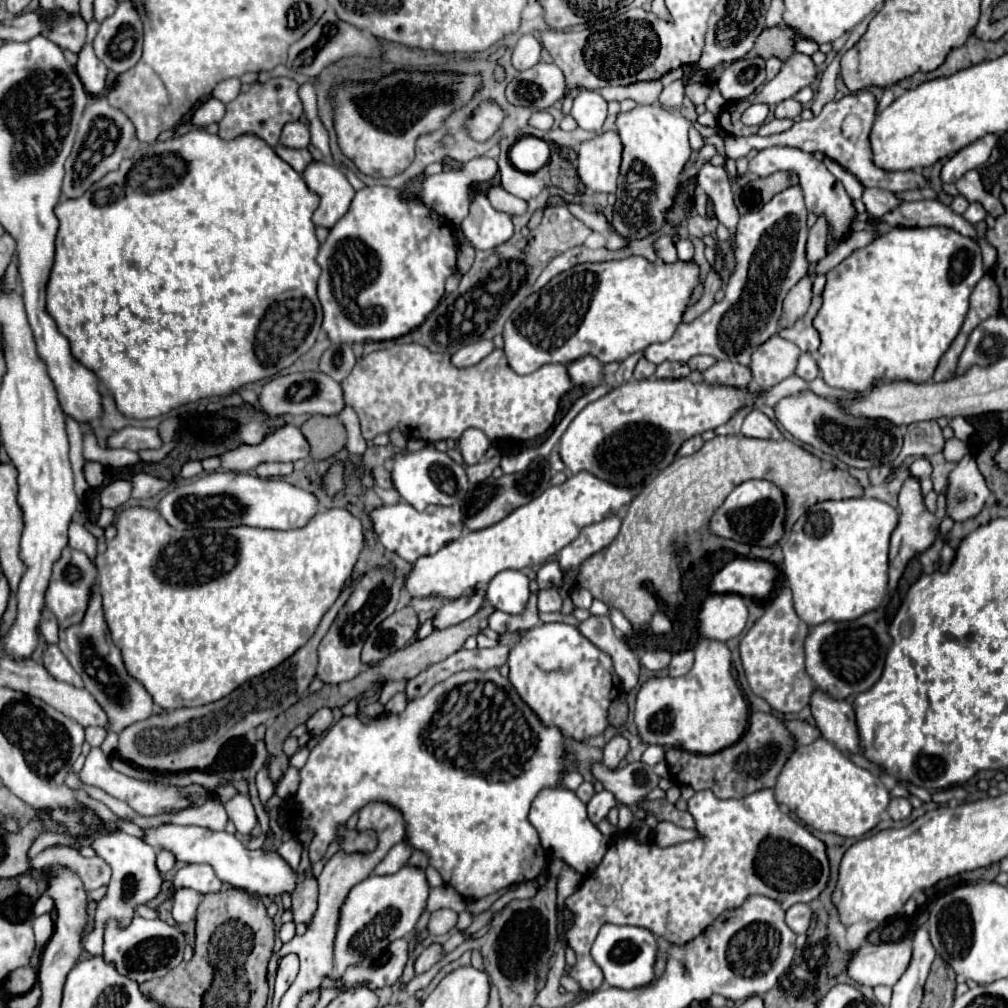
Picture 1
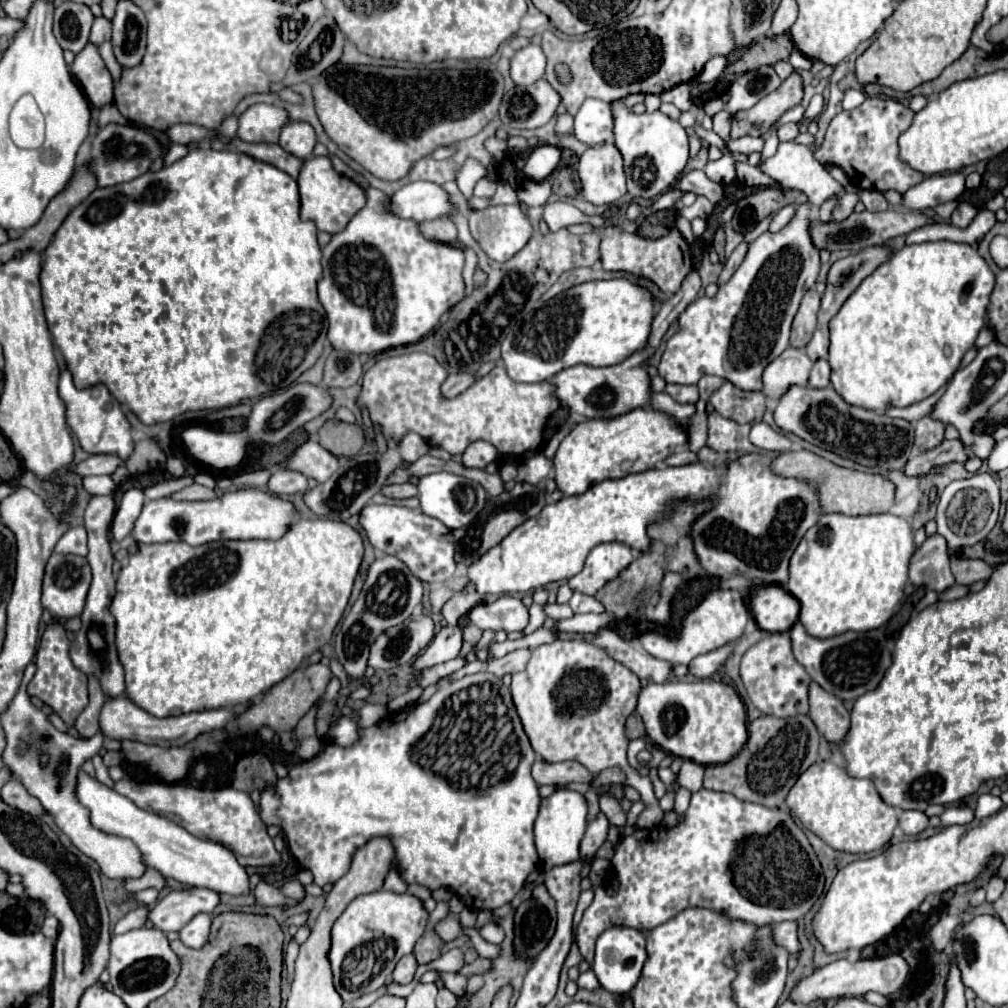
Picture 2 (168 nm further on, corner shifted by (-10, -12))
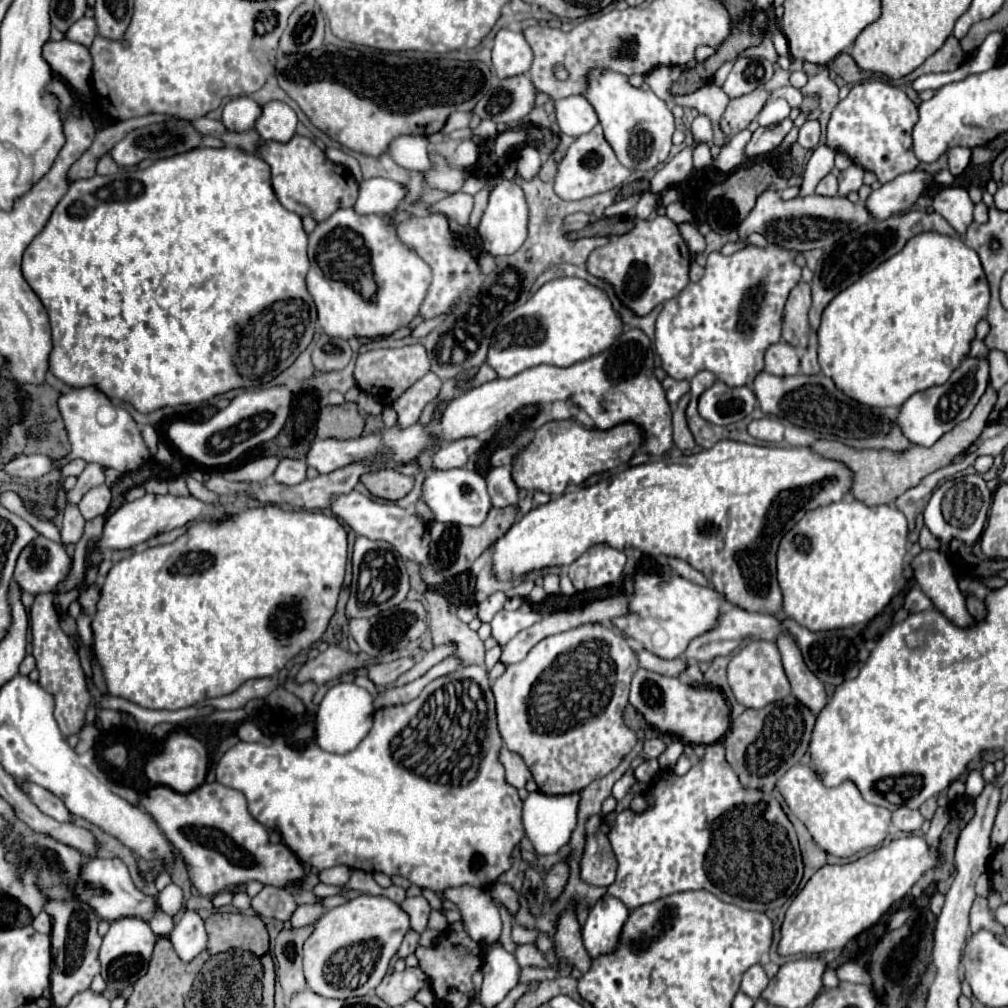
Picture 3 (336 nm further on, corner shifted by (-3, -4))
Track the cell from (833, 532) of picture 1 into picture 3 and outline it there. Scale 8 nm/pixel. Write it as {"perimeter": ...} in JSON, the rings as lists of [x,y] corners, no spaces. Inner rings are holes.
{"perimeter":[[[842,499],[838,503],[830,503],[826,507],[818,507],[810,513],[806,513],[780,541],[778,547],[778,583],[784,597],[784,613],[788,617],[792,617],[794,621],[798,621],[798,625],[810,629],[810,631],[822,631],[822,629],[842,629],[846,625],[858,625],[858,623],[866,623],[872,621],[884,607],[890,603],[898,581],[902,579],[902,571],[904,571],[904,555],[906,555],[906,541],[908,541],[908,523],[906,517],[898,511],[892,509],[888,505],[878,505],[878,507],[868,507],[862,501],[856,499]]]}

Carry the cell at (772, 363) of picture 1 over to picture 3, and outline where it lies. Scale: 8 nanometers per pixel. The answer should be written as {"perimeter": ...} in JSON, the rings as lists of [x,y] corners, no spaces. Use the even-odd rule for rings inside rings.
{"perimeter":[[[778,341],[766,349],[764,371],[772,375],[796,375],[800,373],[798,349],[786,341]]]}

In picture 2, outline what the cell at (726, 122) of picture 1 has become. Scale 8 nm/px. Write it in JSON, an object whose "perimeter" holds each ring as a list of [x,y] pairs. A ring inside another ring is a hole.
{"perimeter":[[[793,73],[779,85],[779,89],[765,95],[755,107],[733,115],[731,137],[737,139],[737,137],[743,137],[743,135],[753,135],[753,137],[765,135],[771,129],[771,125],[787,109],[799,105],[801,99],[803,99],[801,77],[797,73]]]}

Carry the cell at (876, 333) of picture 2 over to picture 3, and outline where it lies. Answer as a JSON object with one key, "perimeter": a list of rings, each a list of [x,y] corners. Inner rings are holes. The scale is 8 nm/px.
{"perimeter":[[[938,231],[918,233],[904,245],[904,249],[900,253],[896,253],[894,257],[886,259],[882,265],[872,269],[864,277],[860,277],[854,285],[840,291],[828,303],[828,307],[822,313],[822,323],[820,323],[820,329],[818,329],[818,359],[820,359],[822,373],[826,377],[830,377],[838,385],[838,389],[842,389],[842,393],[846,393],[848,397],[854,397],[854,401],[858,401],[862,405],[880,407],[880,409],[882,407],[898,407],[898,405],[906,403],[914,393],[924,391],[932,385],[942,385],[942,383],[948,381],[950,373],[958,367],[958,361],[962,361],[962,357],[968,355],[970,341],[976,335],[976,323],[986,317],[988,303],[990,303],[990,287],[988,287],[988,281],[986,281],[986,275],[984,275],[978,253],[974,249],[970,249],[960,237],[942,235]]]}

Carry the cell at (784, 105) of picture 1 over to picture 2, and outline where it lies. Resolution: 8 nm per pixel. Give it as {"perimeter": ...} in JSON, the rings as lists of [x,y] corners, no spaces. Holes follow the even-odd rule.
{"perimeter":[[[787,123],[779,129],[779,141],[793,141],[799,135],[799,125],[797,123]]]}

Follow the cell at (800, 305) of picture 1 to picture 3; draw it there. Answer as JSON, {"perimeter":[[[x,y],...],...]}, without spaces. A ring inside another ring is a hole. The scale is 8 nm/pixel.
{"perimeter":[[[800,281],[792,291],[784,307],[782,317],[782,339],[790,345],[804,349],[808,345],[808,309],[812,305],[810,285]]]}

